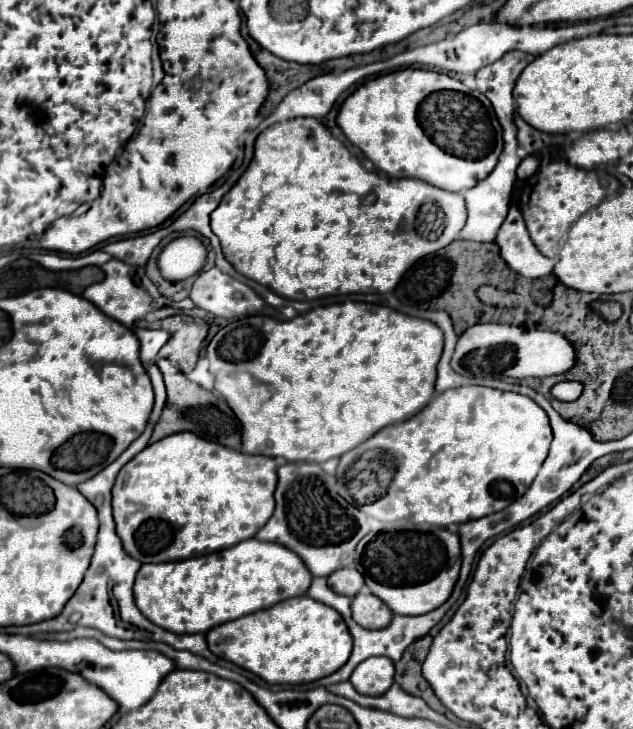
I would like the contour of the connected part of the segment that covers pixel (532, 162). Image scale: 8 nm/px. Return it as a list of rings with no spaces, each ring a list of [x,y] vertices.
[[[526,157],[526,159],[522,159],[522,163],[518,165],[518,171],[516,171],[516,177],[518,179],[528,179],[530,175],[534,175],[534,171],[538,171],[538,165],[540,163],[540,159],[538,157]]]

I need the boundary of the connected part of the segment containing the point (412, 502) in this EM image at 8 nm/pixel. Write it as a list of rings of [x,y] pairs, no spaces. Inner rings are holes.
[[[464,385],[436,395],[408,421],[390,425],[366,439],[366,443],[344,453],[336,471],[338,483],[342,485],[338,493],[378,521],[410,519],[412,523],[438,527],[466,523],[502,511],[522,497],[538,475],[538,469],[548,455],[550,441],[552,429],[548,417],[530,397],[490,387]]]

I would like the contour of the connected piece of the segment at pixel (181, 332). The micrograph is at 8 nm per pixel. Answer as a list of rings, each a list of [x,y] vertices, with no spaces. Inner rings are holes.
[[[174,315],[174,317],[162,319],[162,321],[154,321],[154,323],[138,321],[136,325],[148,327],[148,329],[168,329],[170,339],[164,345],[164,351],[160,351],[158,355],[170,359],[172,363],[176,361],[184,373],[190,373],[194,369],[194,365],[198,361],[200,345],[208,335],[208,323],[204,319]]]

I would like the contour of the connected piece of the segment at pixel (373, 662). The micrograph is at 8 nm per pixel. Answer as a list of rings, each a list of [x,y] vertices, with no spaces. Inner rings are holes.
[[[370,657],[352,671],[350,683],[362,695],[382,695],[394,683],[394,663],[386,657]]]

